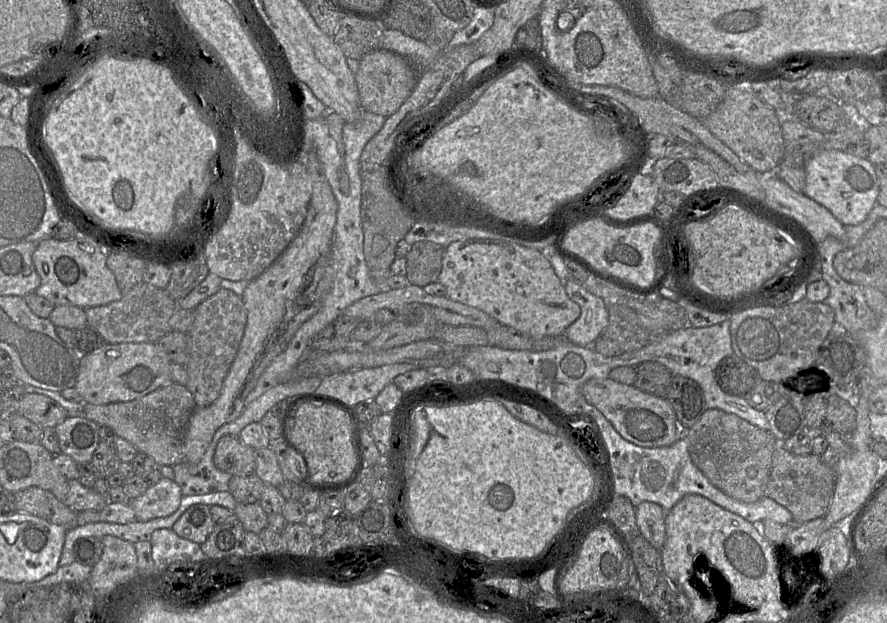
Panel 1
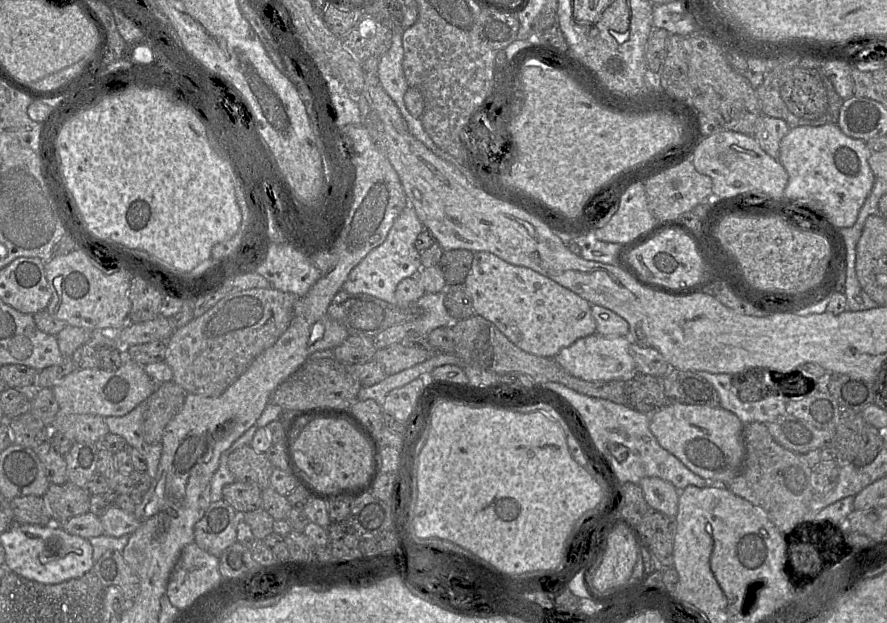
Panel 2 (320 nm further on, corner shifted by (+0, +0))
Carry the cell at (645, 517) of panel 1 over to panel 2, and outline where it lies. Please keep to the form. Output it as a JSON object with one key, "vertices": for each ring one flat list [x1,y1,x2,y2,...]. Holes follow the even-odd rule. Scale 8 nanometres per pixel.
{"vertices":[[644,477,638,483,650,509,674,518,678,510,679,493,673,484,657,477]]}

